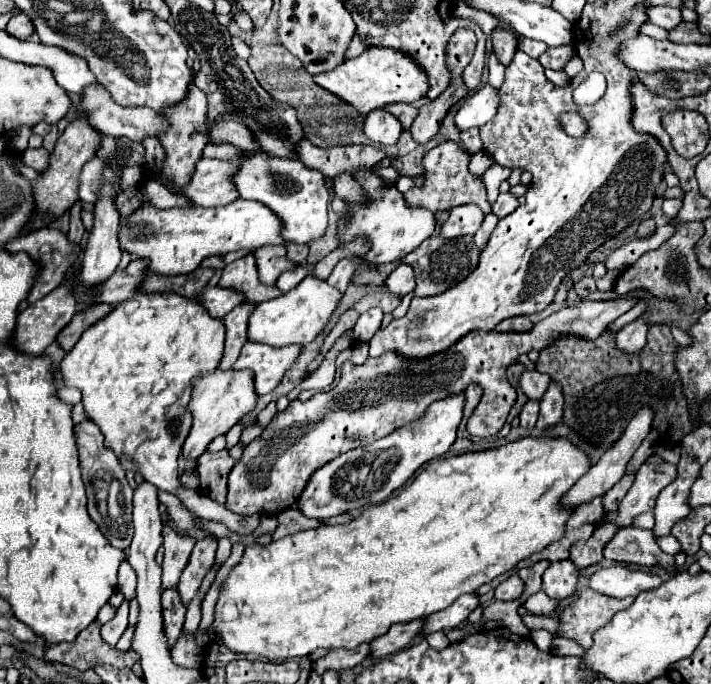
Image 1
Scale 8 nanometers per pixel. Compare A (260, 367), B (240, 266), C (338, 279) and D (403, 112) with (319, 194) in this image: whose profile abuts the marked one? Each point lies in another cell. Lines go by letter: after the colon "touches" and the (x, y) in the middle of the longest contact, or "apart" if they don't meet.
A: apart
B: apart
C: apart
D: apart

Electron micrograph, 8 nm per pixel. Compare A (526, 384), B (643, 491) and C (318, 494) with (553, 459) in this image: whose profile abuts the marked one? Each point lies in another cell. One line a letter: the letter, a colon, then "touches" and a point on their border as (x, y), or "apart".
A: apart
B: apart
C: touches (406, 482)

